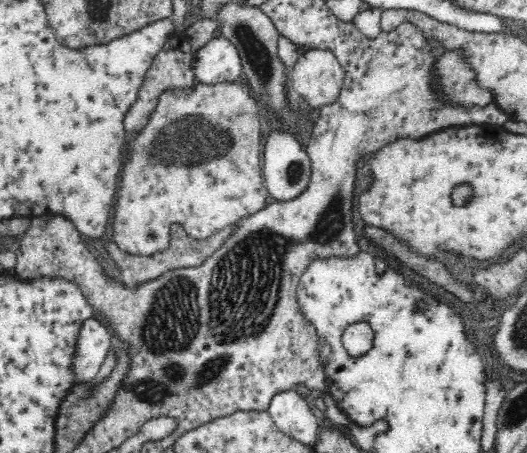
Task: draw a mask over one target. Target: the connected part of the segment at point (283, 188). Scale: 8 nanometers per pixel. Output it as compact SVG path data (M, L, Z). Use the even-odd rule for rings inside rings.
M285 127L285 131L279 131L279 129L269 131L269 135L265 137L263 161L260 166L265 189L277 202L297 198L306 185L309 185L311 179L312 165L308 150L303 149L303 145L289 131L289 127Z

